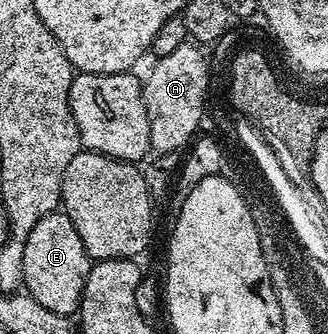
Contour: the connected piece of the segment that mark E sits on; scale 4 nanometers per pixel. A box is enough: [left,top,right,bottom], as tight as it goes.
[23,210,91,317]

